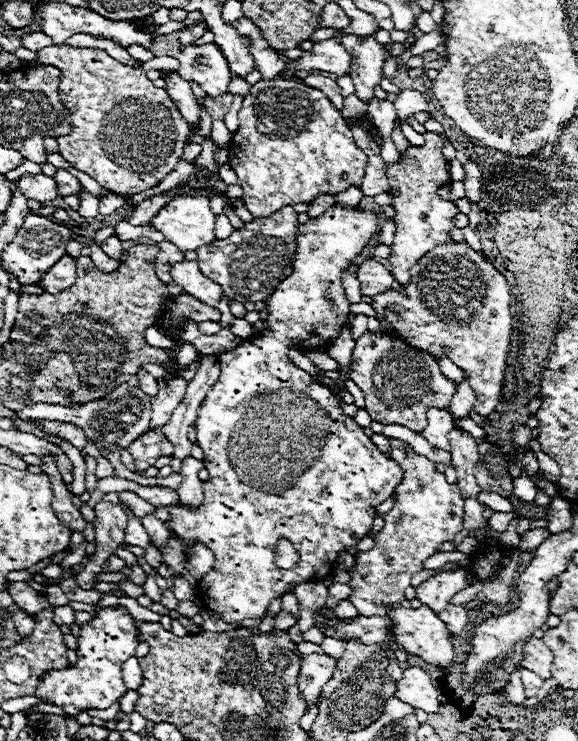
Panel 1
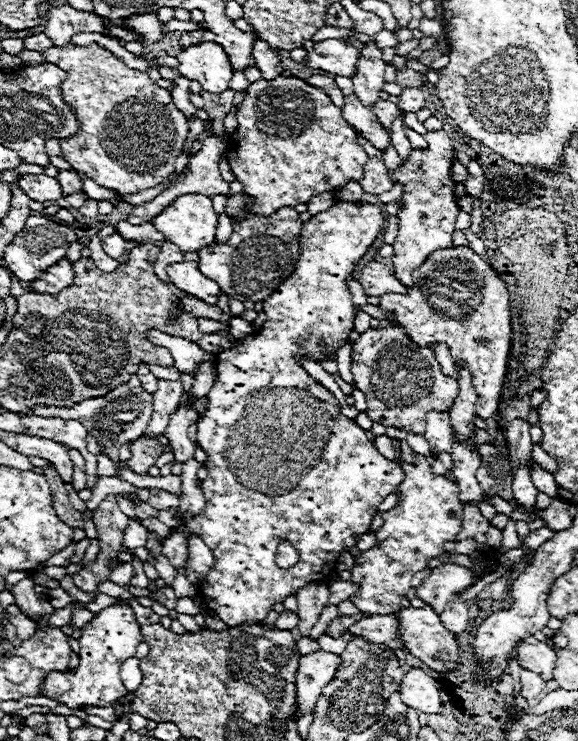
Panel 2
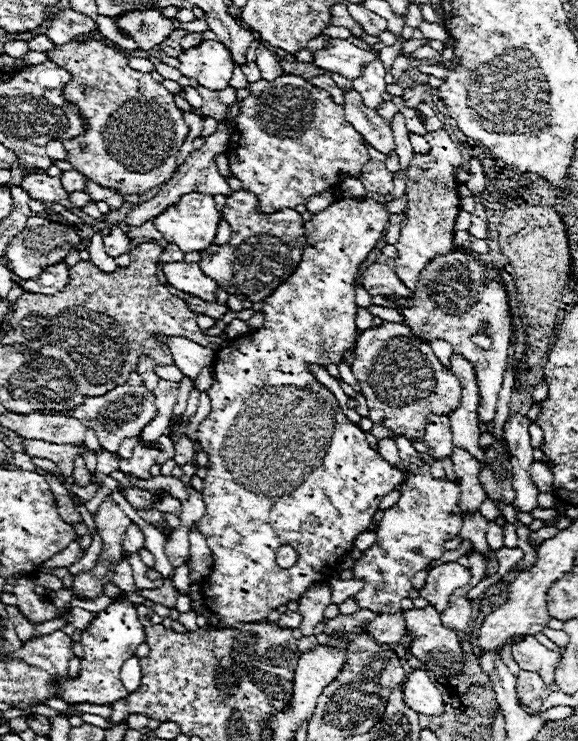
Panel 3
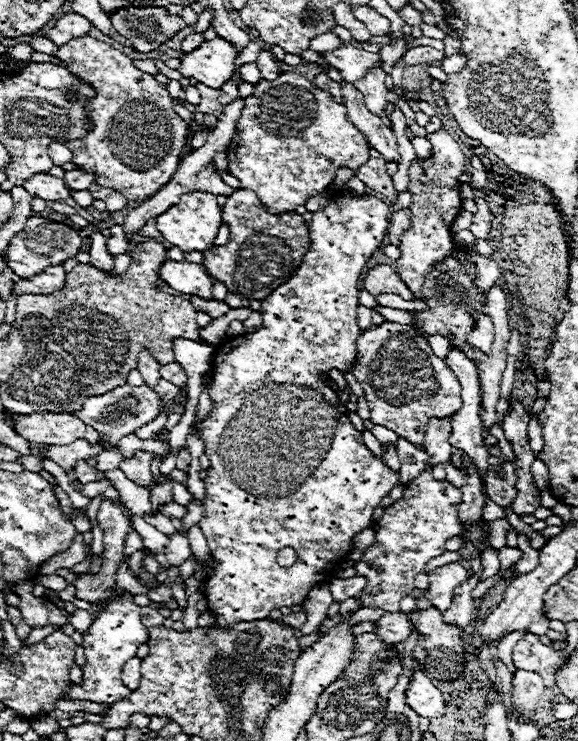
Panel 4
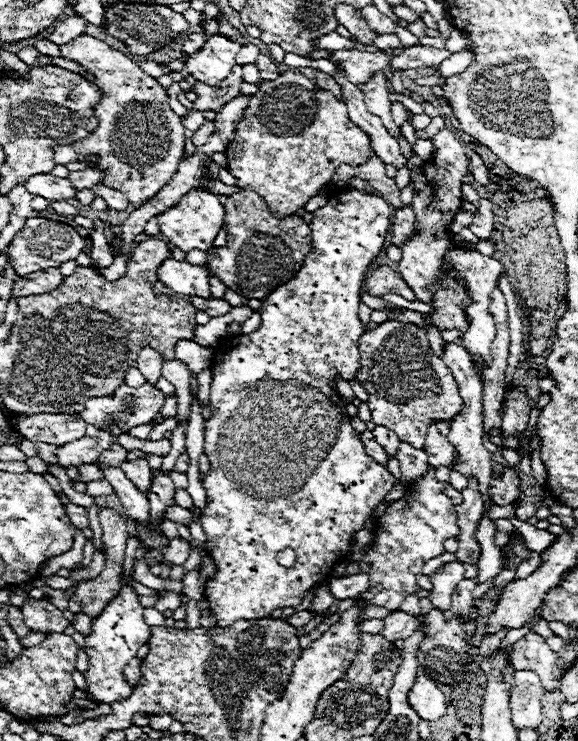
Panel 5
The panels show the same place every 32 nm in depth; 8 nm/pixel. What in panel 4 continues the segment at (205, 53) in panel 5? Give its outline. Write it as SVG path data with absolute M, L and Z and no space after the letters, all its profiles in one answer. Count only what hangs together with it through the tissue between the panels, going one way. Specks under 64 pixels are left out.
M214 38L202 42L196 50L186 52L180 58L180 72L186 78L196 78L200 84L218 90L232 76L236 66L234 60L234 48L226 40Z

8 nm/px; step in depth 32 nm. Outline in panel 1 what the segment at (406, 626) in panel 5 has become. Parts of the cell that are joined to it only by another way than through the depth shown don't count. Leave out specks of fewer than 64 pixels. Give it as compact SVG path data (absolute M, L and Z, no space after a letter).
M356 616L350 622L344 622L340 618L326 618L326 632L324 636L336 638L336 640L362 640L366 644L380 644L390 642L390 632L386 616Z

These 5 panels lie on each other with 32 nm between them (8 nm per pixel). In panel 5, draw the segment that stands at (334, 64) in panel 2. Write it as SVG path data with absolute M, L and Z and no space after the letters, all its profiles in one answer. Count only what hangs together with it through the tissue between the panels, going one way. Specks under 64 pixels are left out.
M336 50L332 52L332 56L328 58L330 62L336 62L342 70L344 76L348 80L352 80L354 84L366 82L368 76L376 70L384 70L388 66L388 58L378 50L378 52L364 52L364 50Z

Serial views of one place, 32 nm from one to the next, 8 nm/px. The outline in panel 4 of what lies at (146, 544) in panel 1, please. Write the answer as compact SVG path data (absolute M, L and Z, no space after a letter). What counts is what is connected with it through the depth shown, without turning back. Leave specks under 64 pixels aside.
M130 528L130 530L128 530L128 534L126 534L126 544L124 544L126 558L128 558L132 552L142 550L142 548L144 548L144 546L142 546L142 536L140 536L134 528Z

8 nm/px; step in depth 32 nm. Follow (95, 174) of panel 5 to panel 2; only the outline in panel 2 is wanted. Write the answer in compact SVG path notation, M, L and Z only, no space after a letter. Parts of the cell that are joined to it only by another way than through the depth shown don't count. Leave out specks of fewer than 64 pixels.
M60 170L56 178L58 178L60 188L62 188L62 192L64 192L66 196L82 190L82 180L80 180L74 172L70 172L70 170Z

